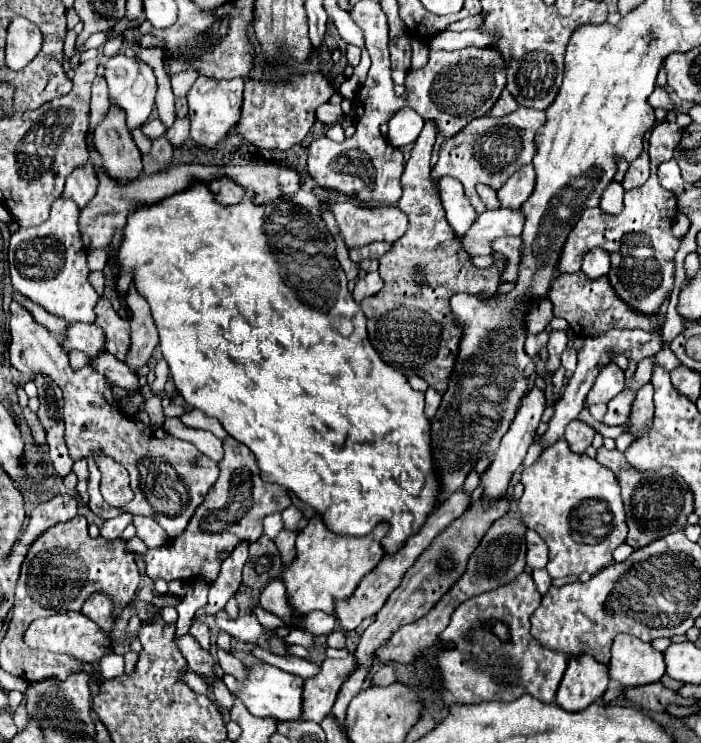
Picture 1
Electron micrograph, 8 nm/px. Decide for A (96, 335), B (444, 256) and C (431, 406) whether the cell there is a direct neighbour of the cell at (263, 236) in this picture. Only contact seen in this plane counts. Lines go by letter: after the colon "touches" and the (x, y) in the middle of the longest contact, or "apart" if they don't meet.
A: apart
B: touches (375, 348)
C: touches (424, 405)

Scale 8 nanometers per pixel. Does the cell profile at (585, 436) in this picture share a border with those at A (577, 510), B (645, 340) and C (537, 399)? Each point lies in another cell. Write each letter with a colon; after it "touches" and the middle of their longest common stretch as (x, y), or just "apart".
A: touches (570, 449)
B: touches (566, 427)
C: apart

